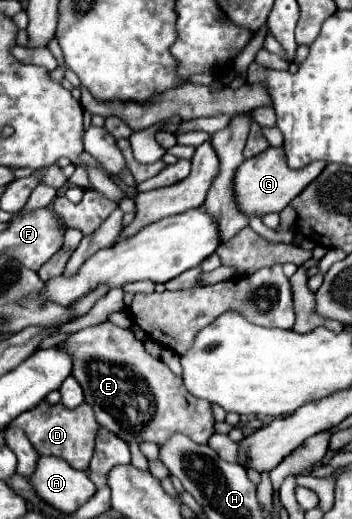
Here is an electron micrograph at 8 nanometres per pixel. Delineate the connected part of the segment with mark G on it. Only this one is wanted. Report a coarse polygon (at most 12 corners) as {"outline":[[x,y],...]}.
{"outline":[[281,148],[233,176],[245,216],[281,212],[325,164],[291,170]]}

